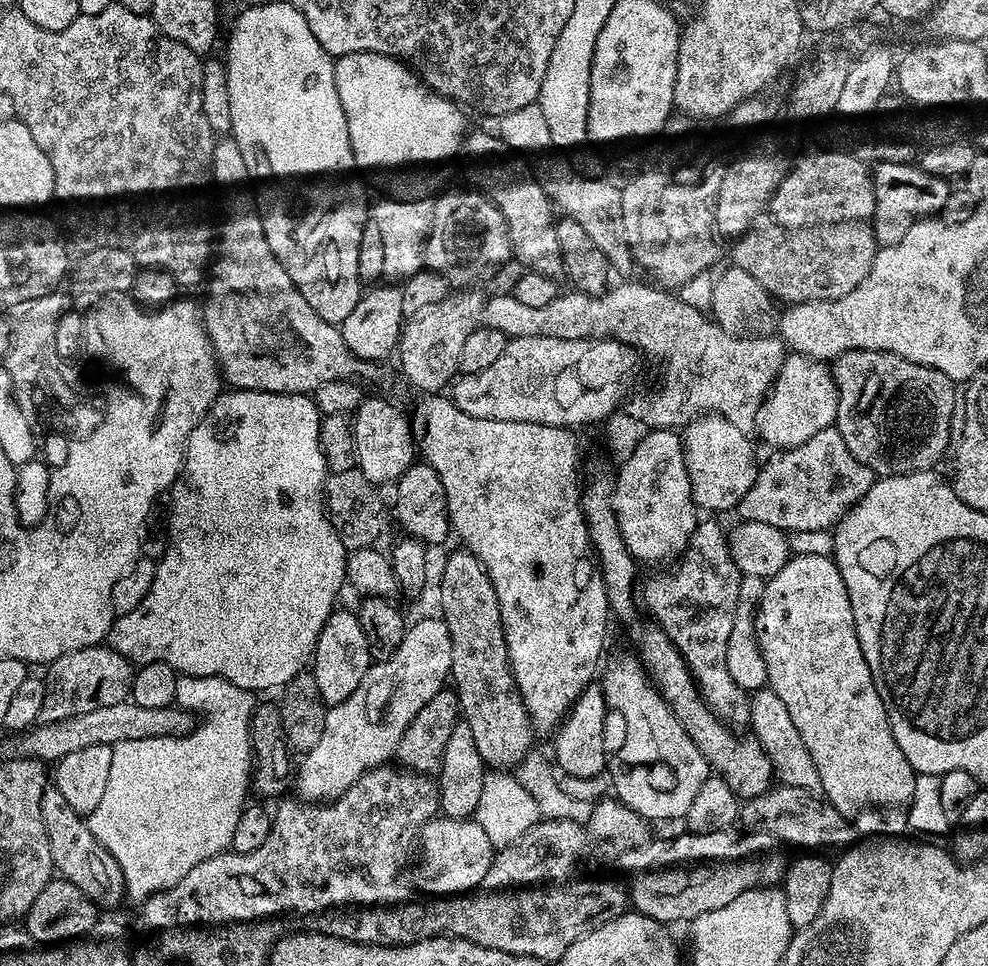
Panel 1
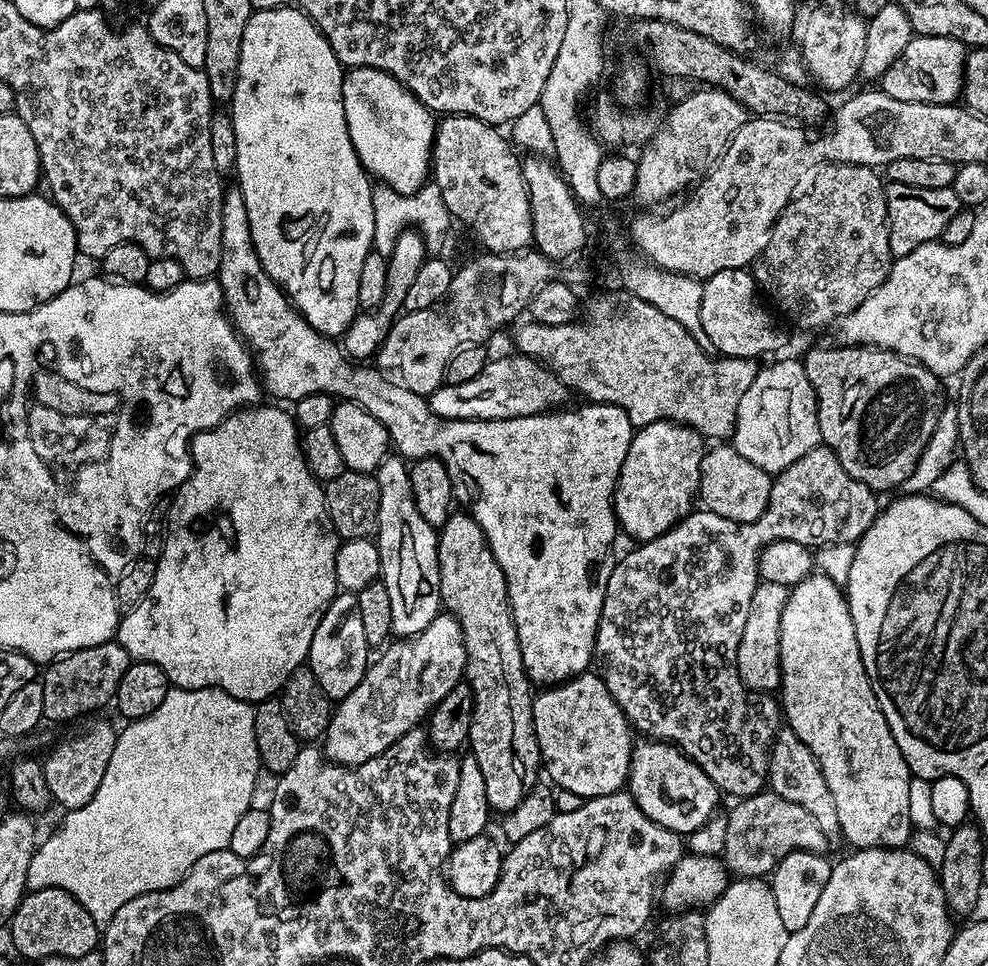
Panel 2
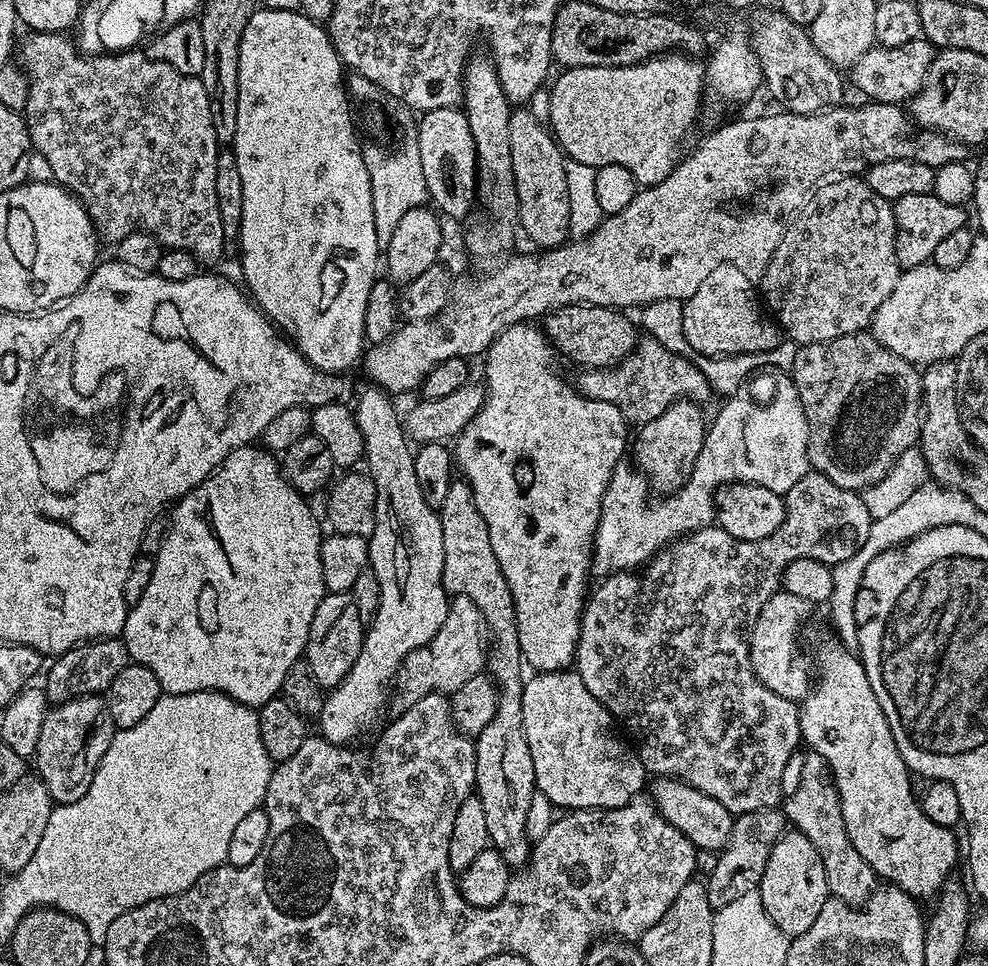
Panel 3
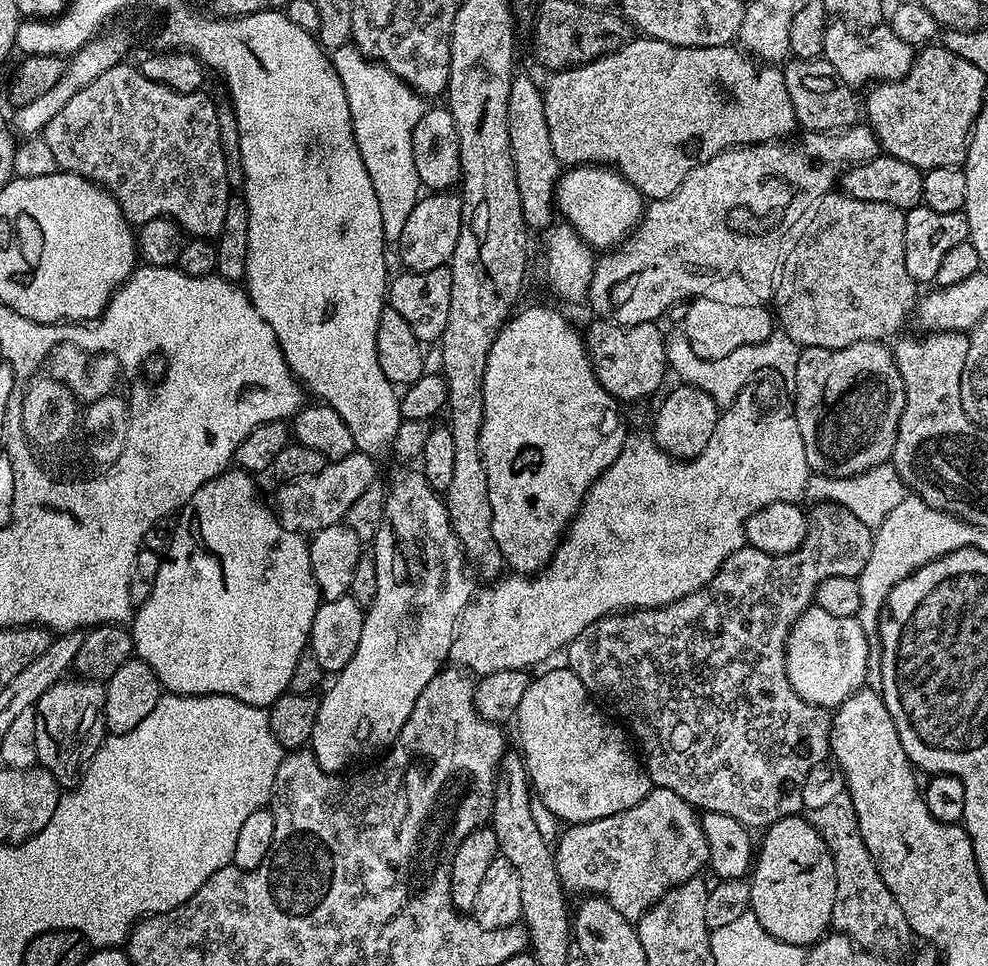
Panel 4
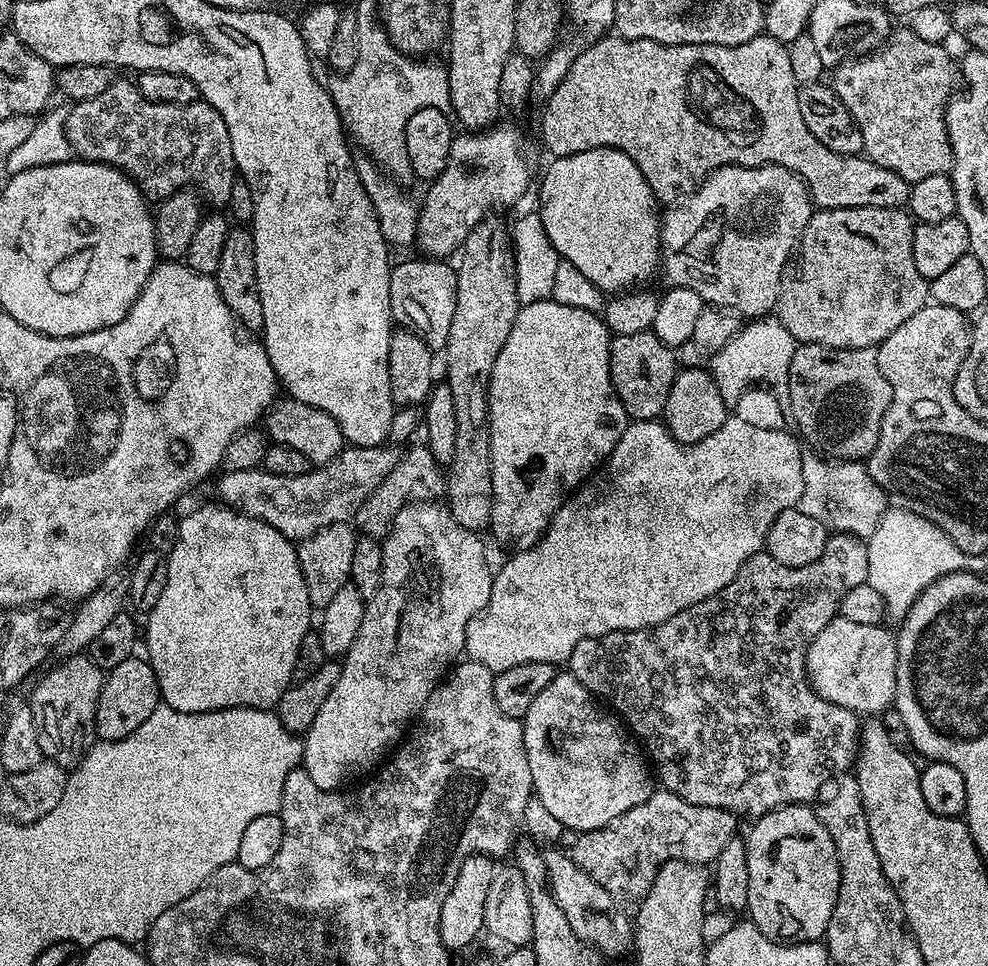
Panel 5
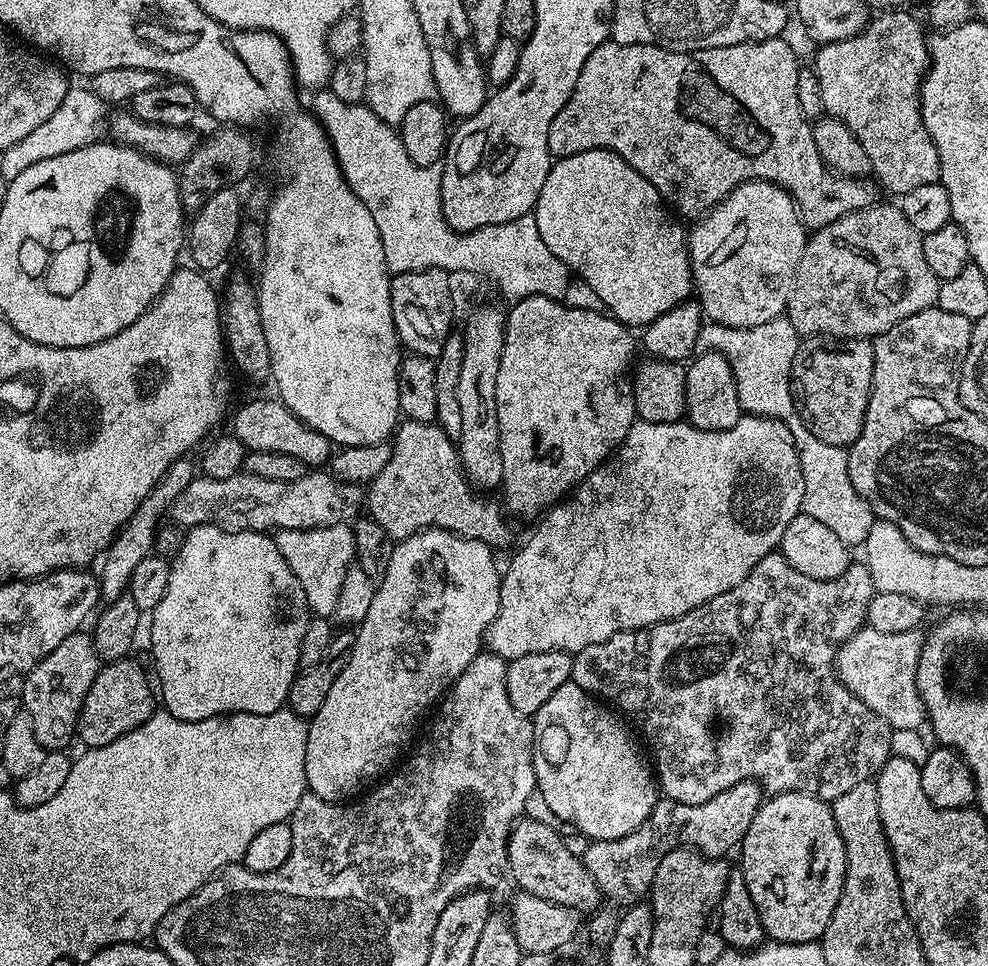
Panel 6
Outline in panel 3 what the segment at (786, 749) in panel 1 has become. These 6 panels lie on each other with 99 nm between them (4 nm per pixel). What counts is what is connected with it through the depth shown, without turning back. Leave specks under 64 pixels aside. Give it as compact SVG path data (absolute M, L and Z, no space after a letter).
M808 764L801 770L800 785L783 797L782 811L787 823L810 838L814 850L818 850L818 858L822 858L822 866L826 870L829 893L837 900L860 906L877 891L878 877L875 870L864 861L862 854L854 850L854 842L850 842L850 834L846 834L846 822L842 820L842 802L836 785L830 782L825 769L820 768Z

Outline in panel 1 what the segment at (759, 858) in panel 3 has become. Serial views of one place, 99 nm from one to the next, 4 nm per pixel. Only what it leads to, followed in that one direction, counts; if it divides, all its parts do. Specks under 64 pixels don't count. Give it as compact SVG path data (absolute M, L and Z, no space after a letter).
M773 786L752 800L743 801L738 820L741 825L744 823L748 827L745 829L769 832L774 839L800 848L796 850L847 850L858 840L858 833L850 821L842 818L842 814L838 814L838 810L834 810L834 806L829 804L827 799L808 792L805 788Z

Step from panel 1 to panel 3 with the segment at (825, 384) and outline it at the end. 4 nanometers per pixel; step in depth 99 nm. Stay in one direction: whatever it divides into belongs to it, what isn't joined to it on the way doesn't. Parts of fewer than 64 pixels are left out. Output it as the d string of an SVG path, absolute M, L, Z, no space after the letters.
M791 378L780 384L780 389L776 391L776 404L768 404L768 408L756 408L753 404L748 404L748 400L735 400L732 395L723 403L716 421L713 424L711 421L704 433L704 449L696 459L692 477L678 491L653 498L649 482L639 468L622 462L614 470L602 498L600 521L596 527L596 537L592 540L592 572L595 575L604 578L616 572L639 569L647 565L660 549L669 547L698 528L709 527L716 520L717 492L726 484L757 484L766 486L766 490L783 494L790 490L790 486L794 486L794 482L798 482L798 478L808 473L810 465L806 410L802 410L802 398L798 398L798 390Z

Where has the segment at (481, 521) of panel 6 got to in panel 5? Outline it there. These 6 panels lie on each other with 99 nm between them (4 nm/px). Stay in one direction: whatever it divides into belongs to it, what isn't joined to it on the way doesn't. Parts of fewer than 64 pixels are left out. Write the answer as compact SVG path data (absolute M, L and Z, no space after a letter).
M424 450L414 453L413 456L405 455L398 462L398 466L390 470L382 486L378 486L378 490L374 490L374 494L370 494L366 502L362 502L362 506L356 511L354 517L355 527L365 536L373 536L376 540L383 541L391 530L395 516L403 507L413 501L427 501L429 497L443 497L445 492L446 472L437 460L433 460Z

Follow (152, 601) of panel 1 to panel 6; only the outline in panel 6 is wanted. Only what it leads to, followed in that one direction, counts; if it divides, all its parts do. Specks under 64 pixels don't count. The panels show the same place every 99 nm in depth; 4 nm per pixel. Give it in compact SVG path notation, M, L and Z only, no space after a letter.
M200 524L184 532L182 550L171 560L170 586L166 586L166 594L162 594L162 602L150 614L152 620L152 664L156 667L155 679L158 681L158 696L164 699L163 707L174 718L179 720L205 720L211 716L223 716L233 712L246 714L262 714L269 716L288 703L290 686L295 682L300 666L300 647L302 634L306 634L306 626L310 619L306 594L302 590L302 582L294 578L294 570L286 566L286 558L278 550L275 539L263 532L234 532L227 528L219 528L213 524Z

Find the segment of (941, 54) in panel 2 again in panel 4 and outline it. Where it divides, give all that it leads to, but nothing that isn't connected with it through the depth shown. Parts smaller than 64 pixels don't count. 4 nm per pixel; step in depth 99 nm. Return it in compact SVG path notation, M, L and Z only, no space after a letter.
M832 22L825 30L822 56L830 62L830 66L834 66L834 70L838 70L838 78L842 78L842 82L853 86L871 86L885 80L903 78L916 61L916 53L917 49L902 42L890 26L877 26L863 32L847 22Z

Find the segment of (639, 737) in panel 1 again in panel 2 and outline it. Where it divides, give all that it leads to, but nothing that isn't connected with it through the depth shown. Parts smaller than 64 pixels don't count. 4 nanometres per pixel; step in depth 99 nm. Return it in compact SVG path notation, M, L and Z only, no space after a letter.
M648 740L642 741L641 744L639 741L632 749L626 791L634 798L642 814L658 822L658 826L681 834L700 830L719 809L716 807L722 799L720 789L714 782L710 782L708 775L675 744Z

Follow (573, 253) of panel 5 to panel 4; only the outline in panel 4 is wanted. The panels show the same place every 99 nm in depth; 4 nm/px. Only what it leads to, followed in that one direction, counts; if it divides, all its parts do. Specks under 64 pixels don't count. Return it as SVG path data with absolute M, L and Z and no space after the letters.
M585 164L569 167L561 175L560 182L556 185L555 207L589 248L611 250L640 223L646 200L619 170L611 166Z

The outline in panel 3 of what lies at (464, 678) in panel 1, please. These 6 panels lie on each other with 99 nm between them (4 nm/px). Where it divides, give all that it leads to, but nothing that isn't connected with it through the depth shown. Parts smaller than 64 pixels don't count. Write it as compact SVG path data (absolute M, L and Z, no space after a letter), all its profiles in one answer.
M453 479L450 490L446 490L446 498L438 510L442 526L442 543L445 547L445 562L442 566L441 582L447 593L452 596L465 596L478 606L480 617L484 619L490 647L486 652L486 672L496 682L500 693L500 701L494 710L494 718L486 725L479 736L475 737L476 745L476 787L475 795L482 802L482 810L486 814L486 830L490 837L491 847L499 852L509 869L519 870L528 862L530 841L527 836L527 815L531 813L532 799L537 793L536 775L534 774L534 758L530 758L530 746L526 742L526 730L522 730L522 690L525 677L520 676L522 657L518 646L518 630L516 629L516 607L510 594L510 586L506 582L506 574L502 574L502 566L498 566L498 558L494 558L494 546L490 546L490 530L478 514L478 506L474 506L474 494L467 480Z

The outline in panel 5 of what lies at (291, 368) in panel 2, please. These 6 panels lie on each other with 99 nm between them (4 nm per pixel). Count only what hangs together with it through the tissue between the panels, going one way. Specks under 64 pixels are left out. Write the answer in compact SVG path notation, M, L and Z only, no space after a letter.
M539 300L521 307L514 318L514 326L510 326L510 338L506 338L506 346L502 346L502 354L498 354L498 362L494 362L492 377L488 383L488 429L490 430L490 466L492 467L492 523L490 532L496 535L500 544L509 544L509 549L519 550L534 546L544 537L549 522L554 514L563 506L569 495L576 491L603 465L611 456L614 446L622 438L628 428L630 417L622 406L618 394L610 378L610 346L612 336L607 323L590 310L577 310L575 306L562 306L557 300Z

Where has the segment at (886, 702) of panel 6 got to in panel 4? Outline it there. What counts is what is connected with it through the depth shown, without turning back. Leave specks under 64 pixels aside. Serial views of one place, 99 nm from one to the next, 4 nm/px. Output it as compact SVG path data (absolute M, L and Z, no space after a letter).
M815 606L800 615L788 632L786 674L794 694L807 704L835 709L846 698L865 687L868 676L868 636L856 616L838 618Z

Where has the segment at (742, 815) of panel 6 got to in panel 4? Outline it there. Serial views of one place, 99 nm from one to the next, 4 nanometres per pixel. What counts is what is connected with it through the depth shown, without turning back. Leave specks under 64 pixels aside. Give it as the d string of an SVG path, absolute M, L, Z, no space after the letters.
M649 787L644 800L638 806L630 806L618 814L600 816L594 822L573 824L563 829L554 848L558 878L565 889L580 894L603 896L622 914L633 922L639 921L672 888L677 888L692 876L699 876L708 864L708 843L700 825L697 809L687 804L674 790Z

